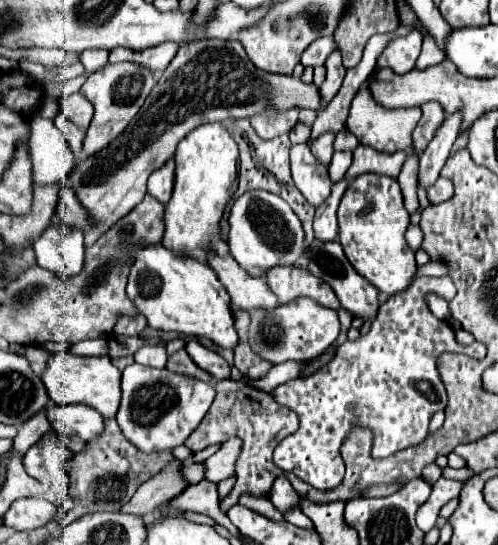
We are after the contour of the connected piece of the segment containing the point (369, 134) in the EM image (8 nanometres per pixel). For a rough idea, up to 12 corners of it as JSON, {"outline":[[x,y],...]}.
{"outline":[[356,92],[346,128],[380,152],[412,148],[420,108],[388,110]]}

